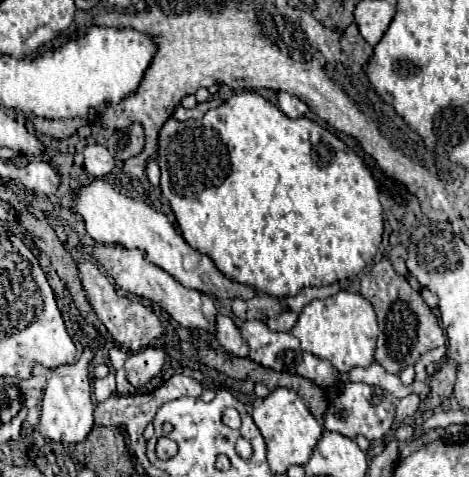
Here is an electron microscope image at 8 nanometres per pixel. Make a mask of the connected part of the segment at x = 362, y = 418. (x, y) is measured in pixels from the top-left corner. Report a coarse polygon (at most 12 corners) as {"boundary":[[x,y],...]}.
{"boundary":[[342,383],[330,399],[326,429],[380,441],[392,429],[394,403],[378,387]]}

